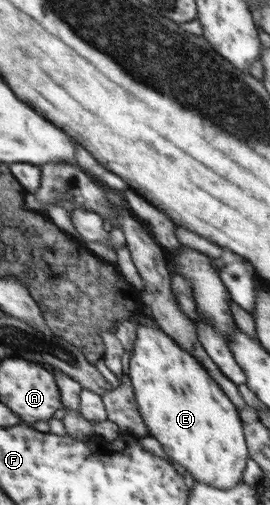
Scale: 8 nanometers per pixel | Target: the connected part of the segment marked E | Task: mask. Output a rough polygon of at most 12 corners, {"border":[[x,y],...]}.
{"border":[[139,326],[138,411],[199,483],[231,489],[243,422],[164,329]]}

